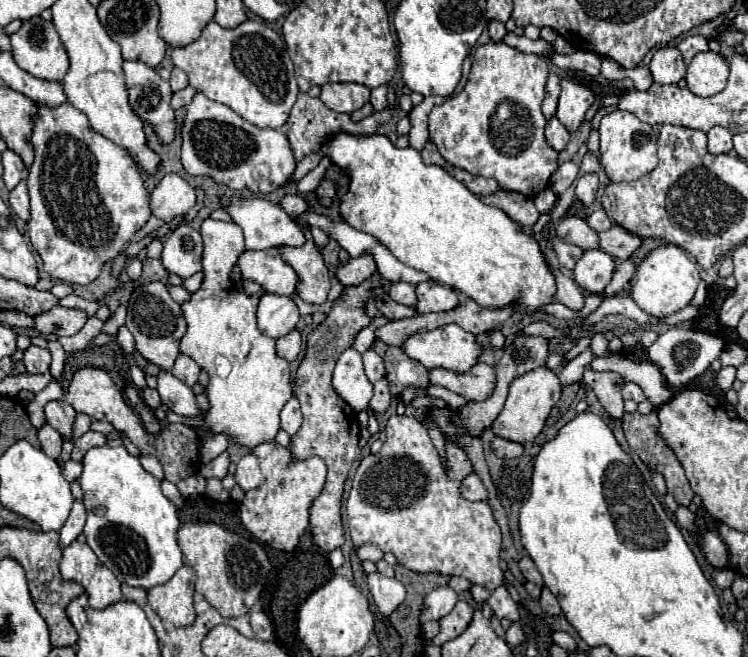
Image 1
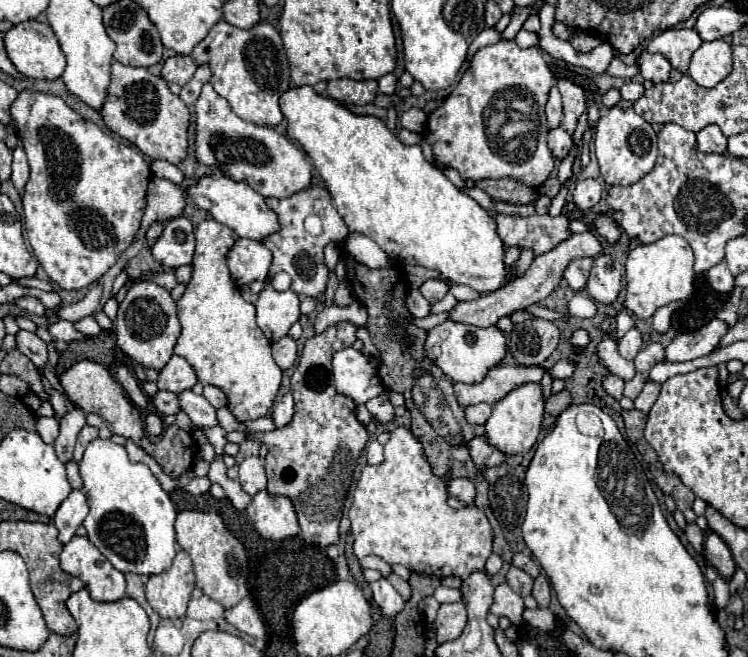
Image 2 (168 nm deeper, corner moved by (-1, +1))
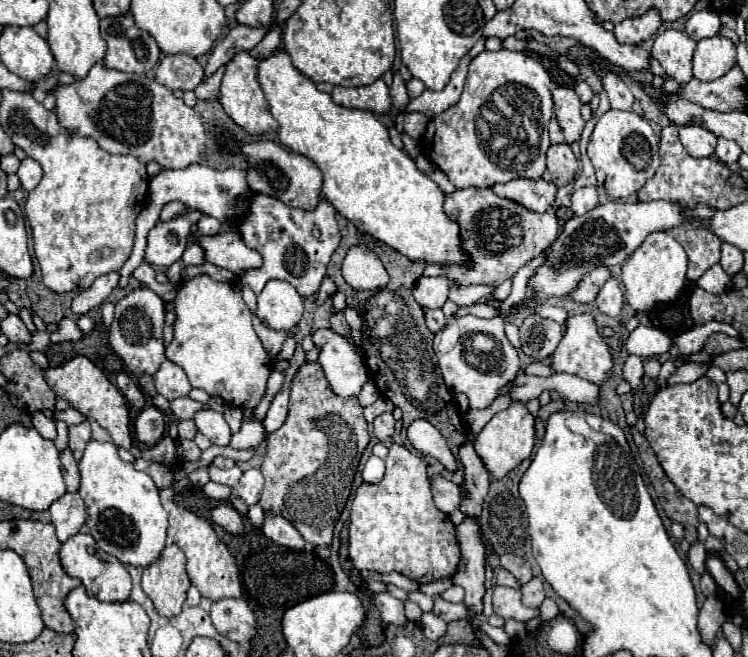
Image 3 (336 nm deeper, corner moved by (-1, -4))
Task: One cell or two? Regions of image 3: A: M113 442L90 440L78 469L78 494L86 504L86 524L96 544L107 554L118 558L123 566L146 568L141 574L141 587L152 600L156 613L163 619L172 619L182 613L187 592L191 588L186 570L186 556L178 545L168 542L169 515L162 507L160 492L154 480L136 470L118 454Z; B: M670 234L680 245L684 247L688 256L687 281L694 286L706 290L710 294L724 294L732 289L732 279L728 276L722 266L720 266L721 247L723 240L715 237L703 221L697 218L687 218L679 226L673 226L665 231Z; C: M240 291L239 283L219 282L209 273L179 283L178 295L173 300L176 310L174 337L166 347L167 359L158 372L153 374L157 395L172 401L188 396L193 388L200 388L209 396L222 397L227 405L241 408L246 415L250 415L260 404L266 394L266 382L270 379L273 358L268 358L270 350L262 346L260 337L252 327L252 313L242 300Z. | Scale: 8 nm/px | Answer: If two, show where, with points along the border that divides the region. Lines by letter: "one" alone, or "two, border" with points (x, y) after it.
A: two, border (168, 542), (161, 551), (161, 556), (146, 568)
B: two, border (719, 263), (712, 265), (694, 284)
C: two, border (166, 359), (173, 361), (185, 373), (187, 380), (193, 387)

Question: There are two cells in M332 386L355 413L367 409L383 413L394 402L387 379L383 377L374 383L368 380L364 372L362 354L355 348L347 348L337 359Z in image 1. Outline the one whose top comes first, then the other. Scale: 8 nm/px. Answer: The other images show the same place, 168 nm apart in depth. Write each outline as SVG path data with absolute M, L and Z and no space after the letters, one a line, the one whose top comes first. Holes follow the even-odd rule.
M347 348L337 359L332 386L355 413L369 409L374 383L365 375L362 354L355 348Z
M384 377L377 382L374 382L374 392L369 401L369 409L375 411L376 413L386 412L394 402L391 396L389 383Z

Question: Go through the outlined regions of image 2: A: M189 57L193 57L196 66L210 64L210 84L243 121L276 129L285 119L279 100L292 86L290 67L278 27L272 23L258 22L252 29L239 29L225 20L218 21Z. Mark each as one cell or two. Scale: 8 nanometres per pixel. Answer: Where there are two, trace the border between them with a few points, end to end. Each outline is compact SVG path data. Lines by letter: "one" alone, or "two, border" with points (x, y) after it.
A: one

